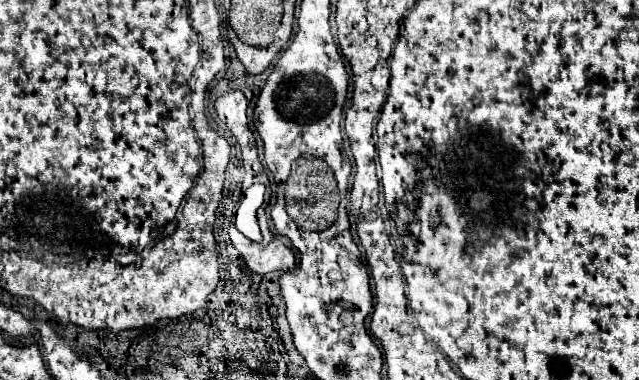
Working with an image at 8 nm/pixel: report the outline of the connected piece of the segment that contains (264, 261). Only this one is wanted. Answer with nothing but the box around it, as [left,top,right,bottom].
[236,235,296,275]

